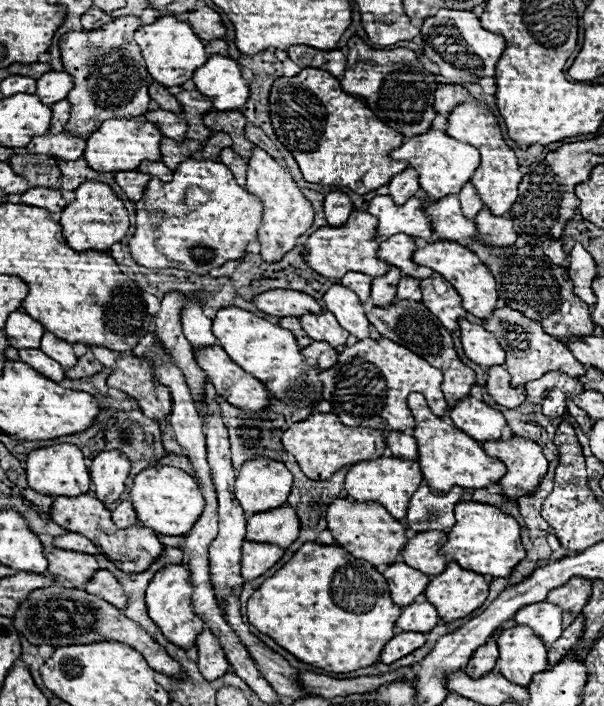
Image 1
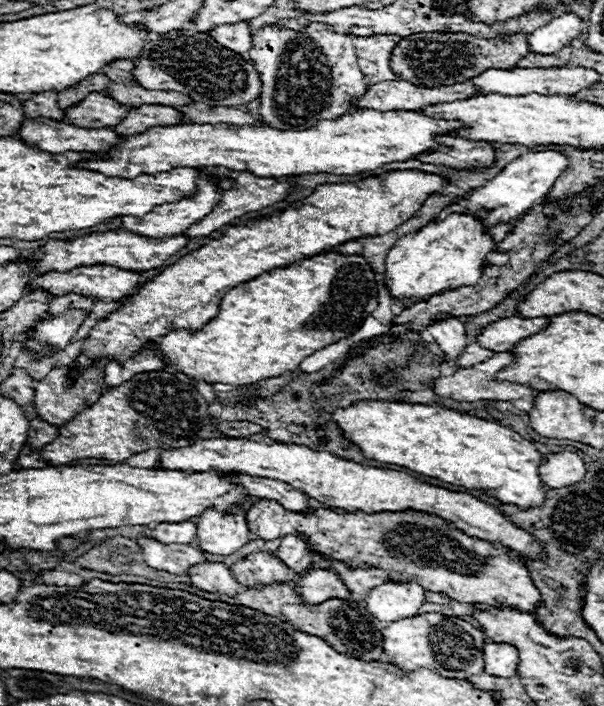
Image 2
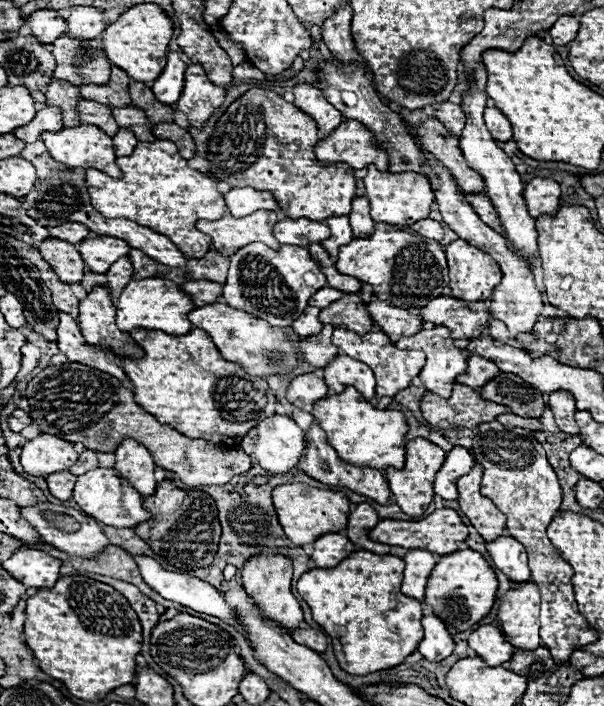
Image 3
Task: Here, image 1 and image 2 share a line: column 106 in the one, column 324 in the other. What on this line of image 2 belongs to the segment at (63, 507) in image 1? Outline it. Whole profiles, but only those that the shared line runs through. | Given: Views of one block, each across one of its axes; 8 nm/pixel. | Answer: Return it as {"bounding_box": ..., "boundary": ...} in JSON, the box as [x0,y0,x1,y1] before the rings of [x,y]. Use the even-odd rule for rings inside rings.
{"bounding_box":[246,500,540,612],"boundary":[[[258,500],[246,512],[246,522],[256,538],[274,540],[284,536],[274,556],[294,572],[304,572],[314,560],[314,552],[318,552],[328,560],[340,560],[354,568],[380,566],[392,574],[392,580],[418,582],[424,590],[444,592],[448,598],[462,604],[494,606],[498,602],[520,612],[530,612],[540,602],[540,592],[520,560],[510,558],[502,548],[496,548],[486,540],[464,534],[452,522],[426,512],[336,514],[330,508],[318,508],[312,514],[292,514],[278,502]],[[296,536],[306,538],[308,544]]]}

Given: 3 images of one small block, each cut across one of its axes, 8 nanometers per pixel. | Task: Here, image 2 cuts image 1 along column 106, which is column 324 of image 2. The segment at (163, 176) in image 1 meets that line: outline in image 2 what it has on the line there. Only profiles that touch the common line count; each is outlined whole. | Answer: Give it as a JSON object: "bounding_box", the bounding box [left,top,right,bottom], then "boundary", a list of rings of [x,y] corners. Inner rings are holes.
{"bounding_box":[80,110,464,178],"boundary":[[[352,110],[336,120],[320,120],[316,126],[306,130],[276,130],[270,126],[234,126],[234,124],[180,124],[180,126],[156,126],[144,134],[126,136],[118,150],[110,152],[110,160],[90,160],[80,162],[88,170],[96,170],[108,176],[124,176],[136,178],[140,174],[160,174],[170,172],[174,168],[206,168],[206,166],[222,166],[236,172],[252,172],[264,178],[280,178],[280,176],[302,176],[302,174],[360,174],[368,170],[382,168],[390,162],[406,162],[416,158],[422,152],[436,152],[436,136],[458,136],[464,128],[462,122],[444,122],[426,116],[424,112],[408,112],[408,110]]]}

